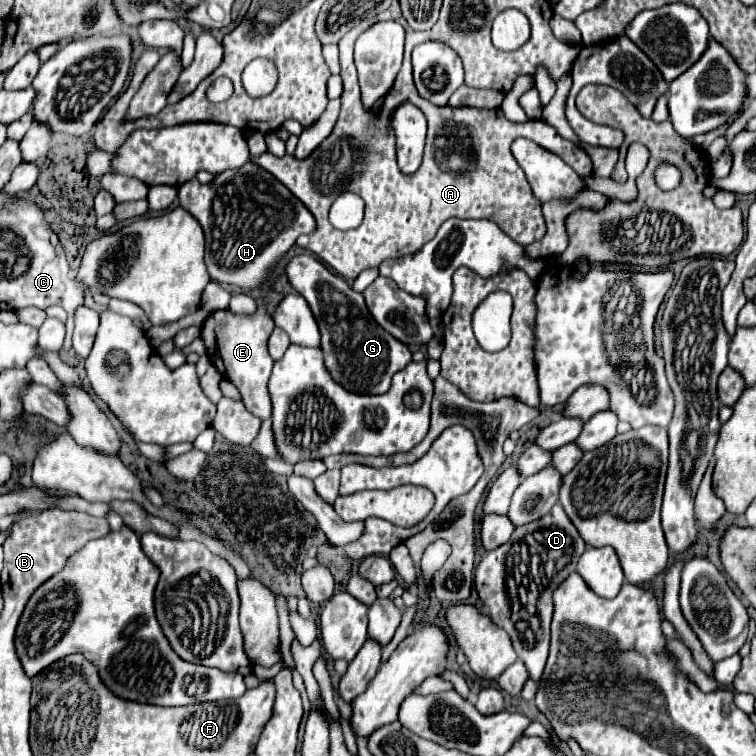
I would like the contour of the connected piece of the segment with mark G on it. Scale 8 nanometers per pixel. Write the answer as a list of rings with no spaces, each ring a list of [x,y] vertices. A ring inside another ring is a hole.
[[[312,254],[292,258],[286,274],[292,288],[306,298],[318,322],[324,364],[336,384],[354,394],[384,394],[392,384],[392,376],[412,360],[408,346],[378,326],[364,304],[364,296],[354,292],[344,278],[332,274]]]

